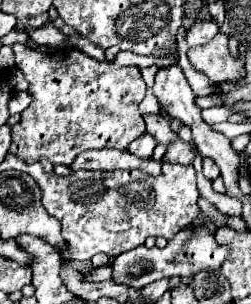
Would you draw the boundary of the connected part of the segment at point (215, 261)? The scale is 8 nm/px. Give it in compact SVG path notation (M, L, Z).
M193 224L191 228L181 230L173 240L169 240L165 248L137 246L137 248L113 258L113 262L111 262L113 278L111 280L117 284L127 284L131 288L145 288L147 284L161 280L161 278L171 278L171 276L187 278L187 276L193 276L193 272L199 272L201 268L209 268L209 270L221 268L227 252L229 252L227 248L217 246L217 242L213 240L213 236L209 234L209 230L203 224L197 224L197 226Z

